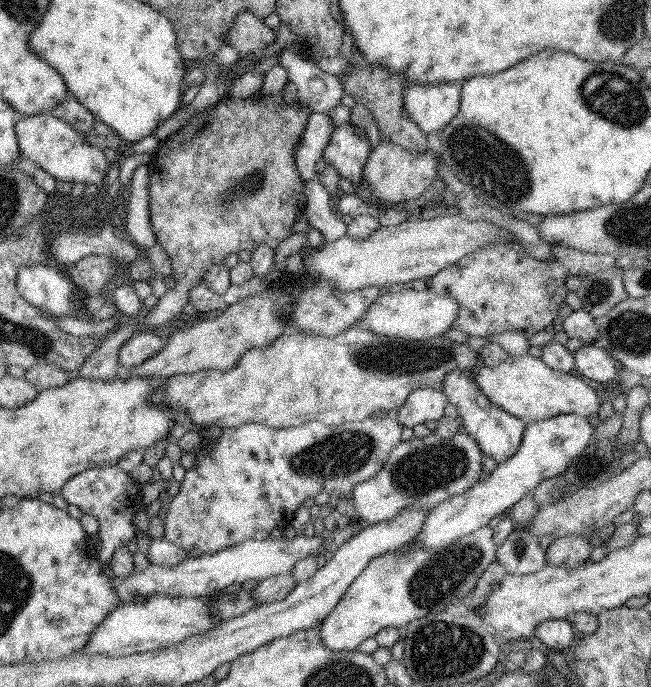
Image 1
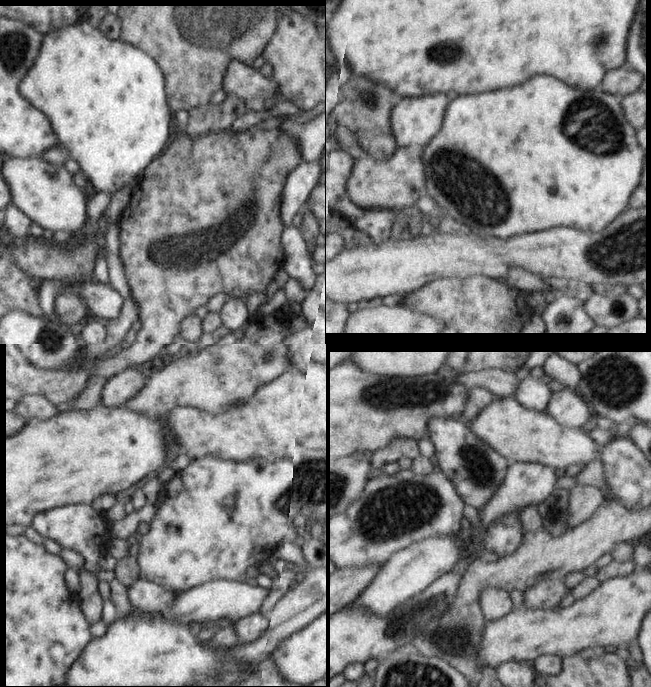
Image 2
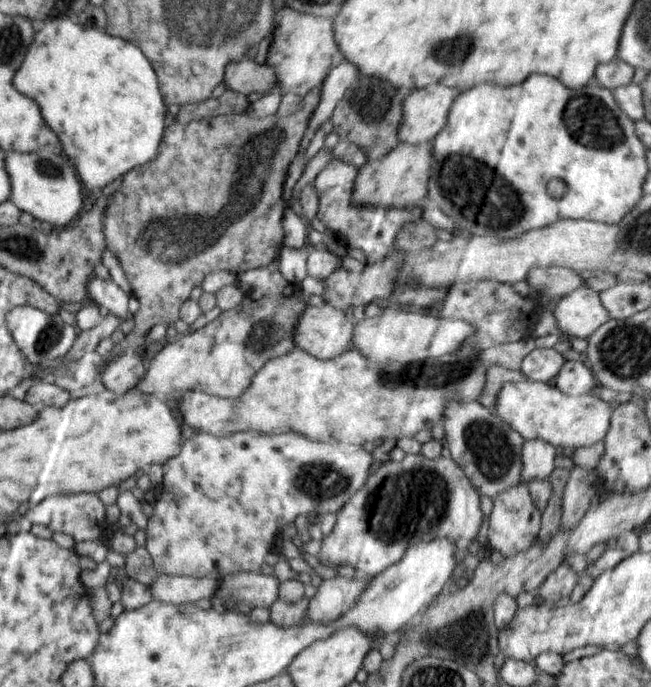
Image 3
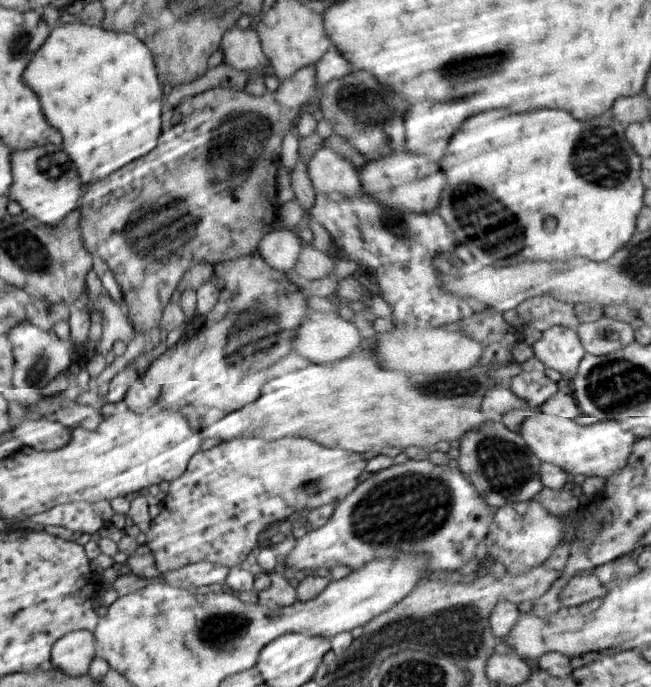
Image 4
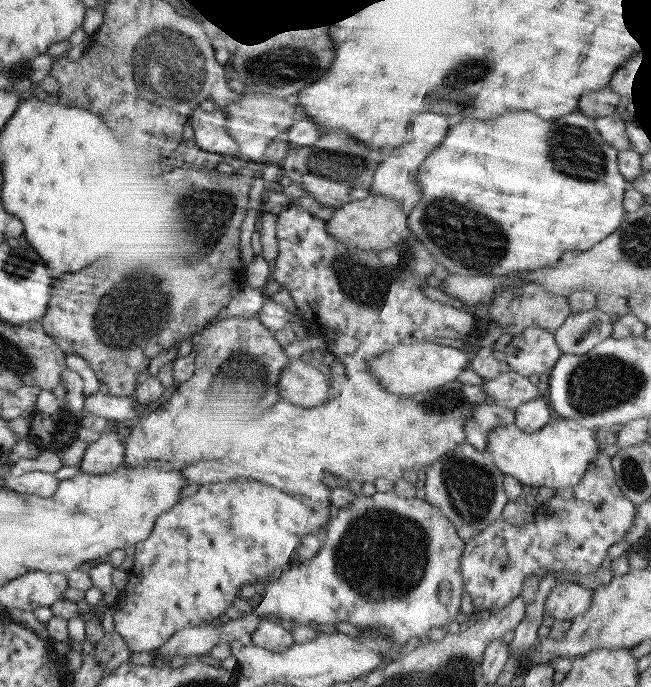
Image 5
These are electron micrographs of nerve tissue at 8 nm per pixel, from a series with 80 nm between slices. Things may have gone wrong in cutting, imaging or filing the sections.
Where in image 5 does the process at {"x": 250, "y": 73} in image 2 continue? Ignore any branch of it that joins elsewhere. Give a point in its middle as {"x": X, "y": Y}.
{"x": 209, "y": 129}

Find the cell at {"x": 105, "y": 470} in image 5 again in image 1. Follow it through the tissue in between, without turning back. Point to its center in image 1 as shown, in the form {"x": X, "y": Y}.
{"x": 142, "y": 347}

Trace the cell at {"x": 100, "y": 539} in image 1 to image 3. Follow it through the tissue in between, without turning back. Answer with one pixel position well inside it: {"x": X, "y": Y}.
{"x": 84, "y": 516}

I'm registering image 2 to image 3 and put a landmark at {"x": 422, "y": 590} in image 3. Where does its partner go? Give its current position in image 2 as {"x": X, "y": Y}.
{"x": 411, "y": 590}

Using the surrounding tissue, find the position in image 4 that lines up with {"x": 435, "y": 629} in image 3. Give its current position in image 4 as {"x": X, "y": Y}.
{"x": 410, "y": 620}

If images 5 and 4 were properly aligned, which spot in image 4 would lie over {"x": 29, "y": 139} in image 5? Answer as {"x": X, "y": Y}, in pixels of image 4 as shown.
{"x": 72, "y": 57}

